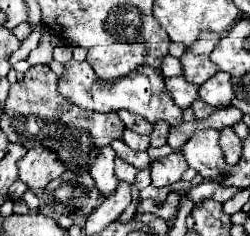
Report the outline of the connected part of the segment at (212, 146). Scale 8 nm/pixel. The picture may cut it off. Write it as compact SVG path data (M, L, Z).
M197 131L181 149L189 167L193 167L205 181L215 181L223 177L221 169L227 169L227 163L219 147L219 131Z

